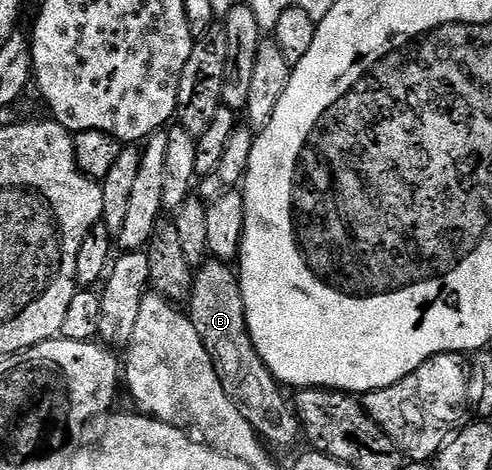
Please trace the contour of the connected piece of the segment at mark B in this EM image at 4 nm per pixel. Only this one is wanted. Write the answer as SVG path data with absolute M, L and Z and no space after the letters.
M220 258L206 260L195 272L192 295L187 302L187 314L211 358L215 373L235 403L240 413L266 443L277 447L289 447L300 438L300 418L285 399L285 392L273 373L263 363L254 349L246 325L246 309L243 303L240 276Z

